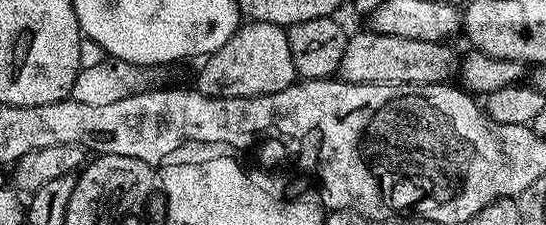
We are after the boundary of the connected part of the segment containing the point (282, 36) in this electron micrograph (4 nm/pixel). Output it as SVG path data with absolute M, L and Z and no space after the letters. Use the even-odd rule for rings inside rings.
M244 22L235 30L233 37L229 37L229 41L225 41L225 45L221 45L221 49L206 56L202 63L203 68L199 71L199 89L197 87L197 91L199 95L208 95L214 99L277 93L281 89L290 87L297 79L293 57L290 55L288 32L278 23Z

